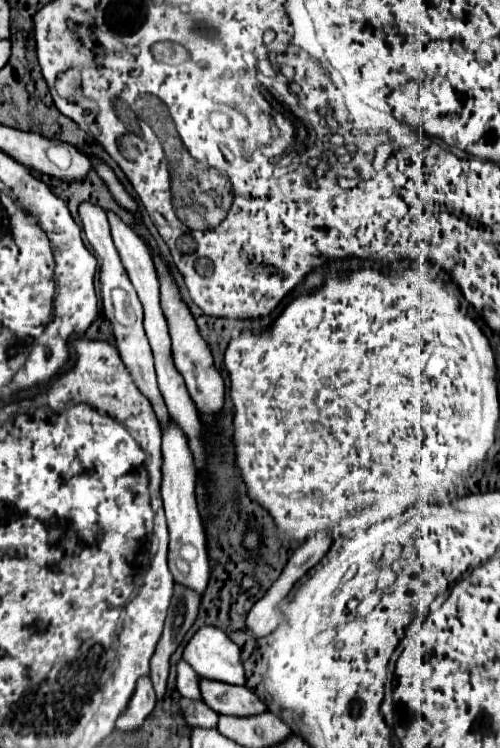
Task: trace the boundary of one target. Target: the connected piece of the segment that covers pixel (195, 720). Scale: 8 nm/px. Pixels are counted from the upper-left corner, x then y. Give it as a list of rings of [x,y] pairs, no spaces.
[[[180,699],[180,705],[190,727],[216,729],[218,715],[212,709],[208,709],[208,705],[204,705],[202,701],[190,701],[190,699]]]

